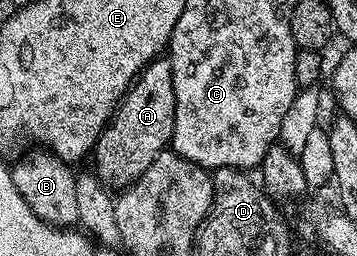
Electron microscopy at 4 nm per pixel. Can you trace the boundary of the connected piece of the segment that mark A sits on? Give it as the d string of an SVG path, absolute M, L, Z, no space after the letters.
M158 59L142 69L141 76L130 85L99 135L91 154L92 160L97 160L97 178L110 190L128 189L161 153L170 148L174 131L175 87L171 79L171 63L167 59Z

